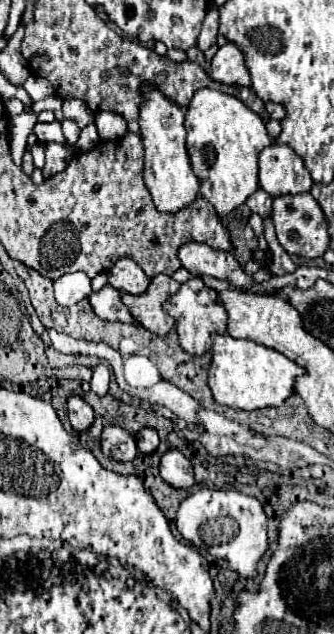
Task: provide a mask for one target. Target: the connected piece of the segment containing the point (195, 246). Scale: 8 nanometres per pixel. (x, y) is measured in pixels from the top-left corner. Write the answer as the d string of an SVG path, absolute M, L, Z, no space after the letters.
M185 243L179 247L177 257L191 275L209 275L215 279L227 279L235 289L251 289L253 277L249 277L229 251L217 251L203 243Z

